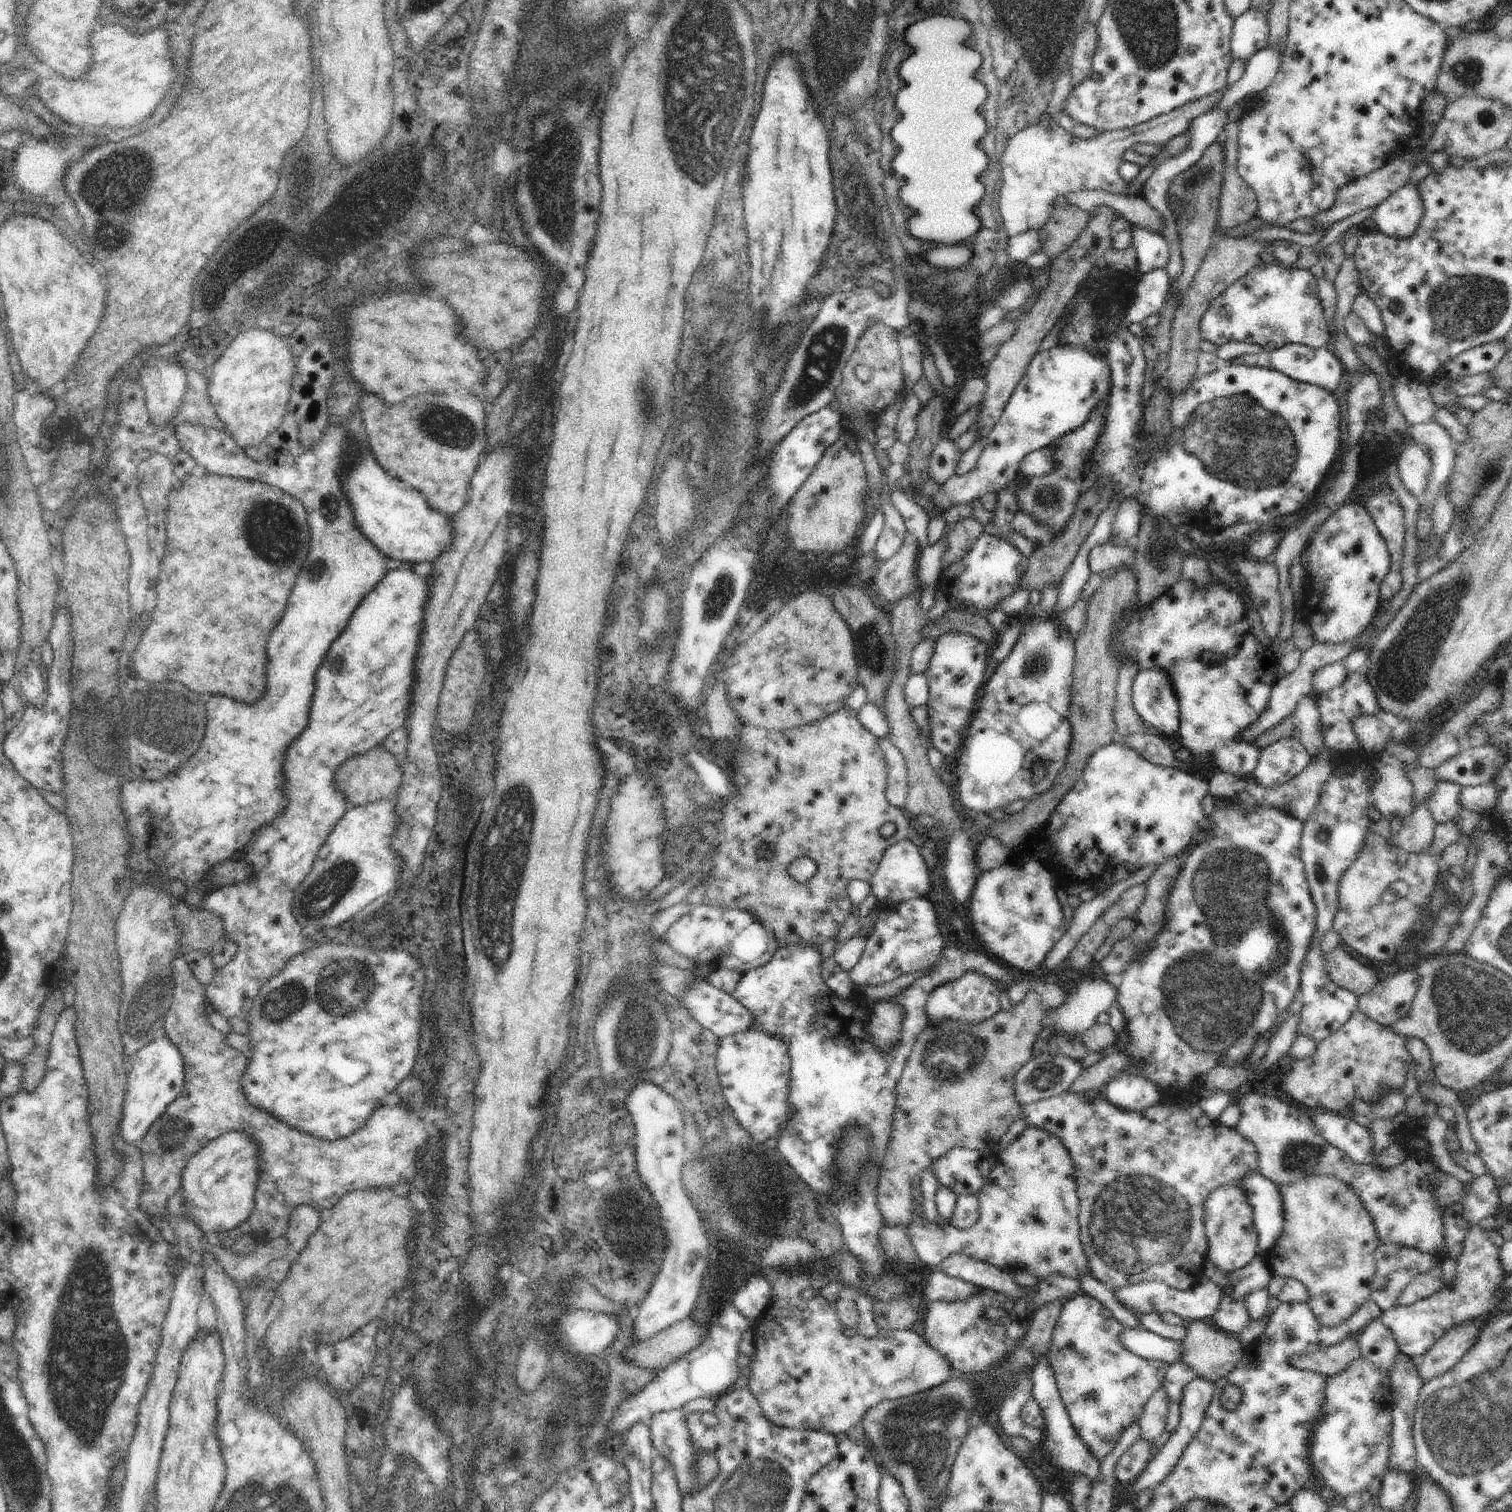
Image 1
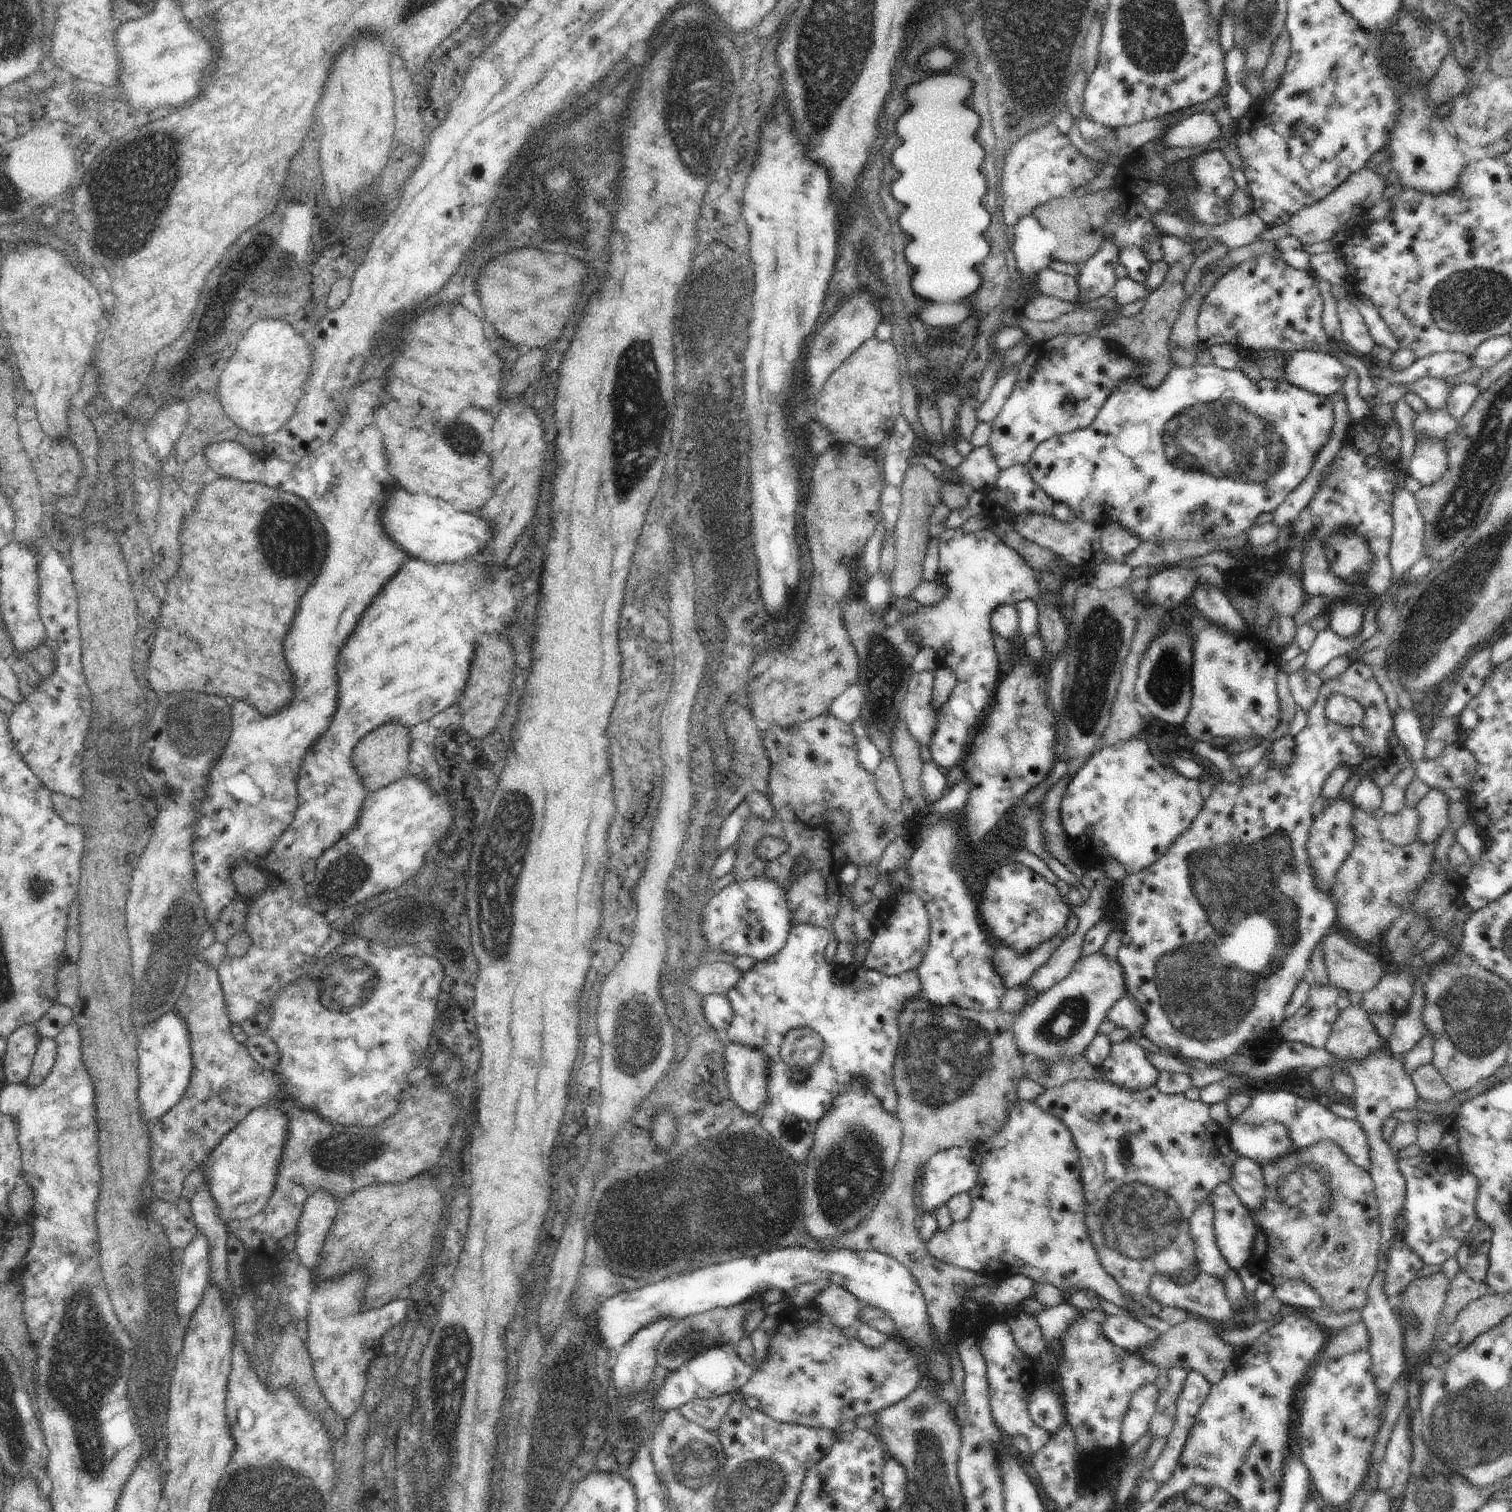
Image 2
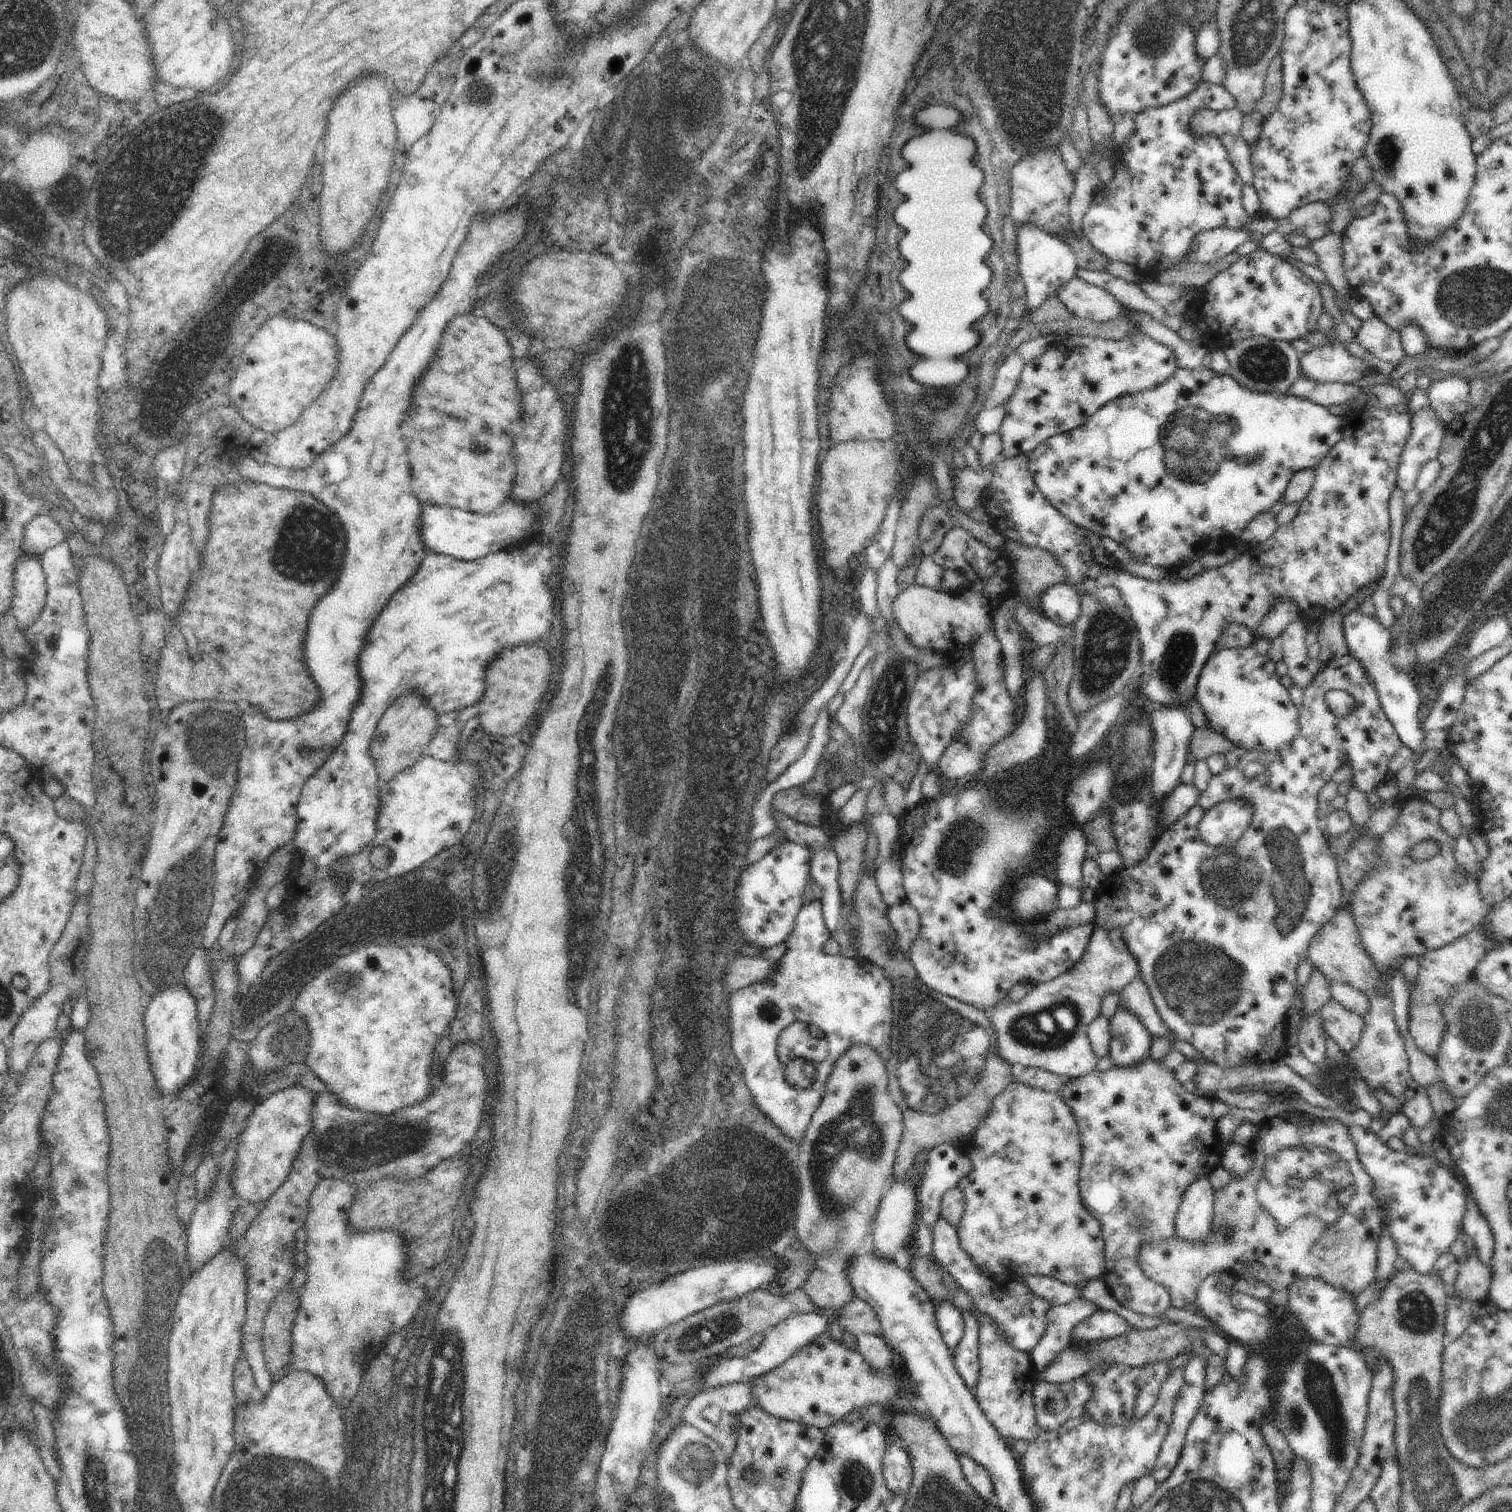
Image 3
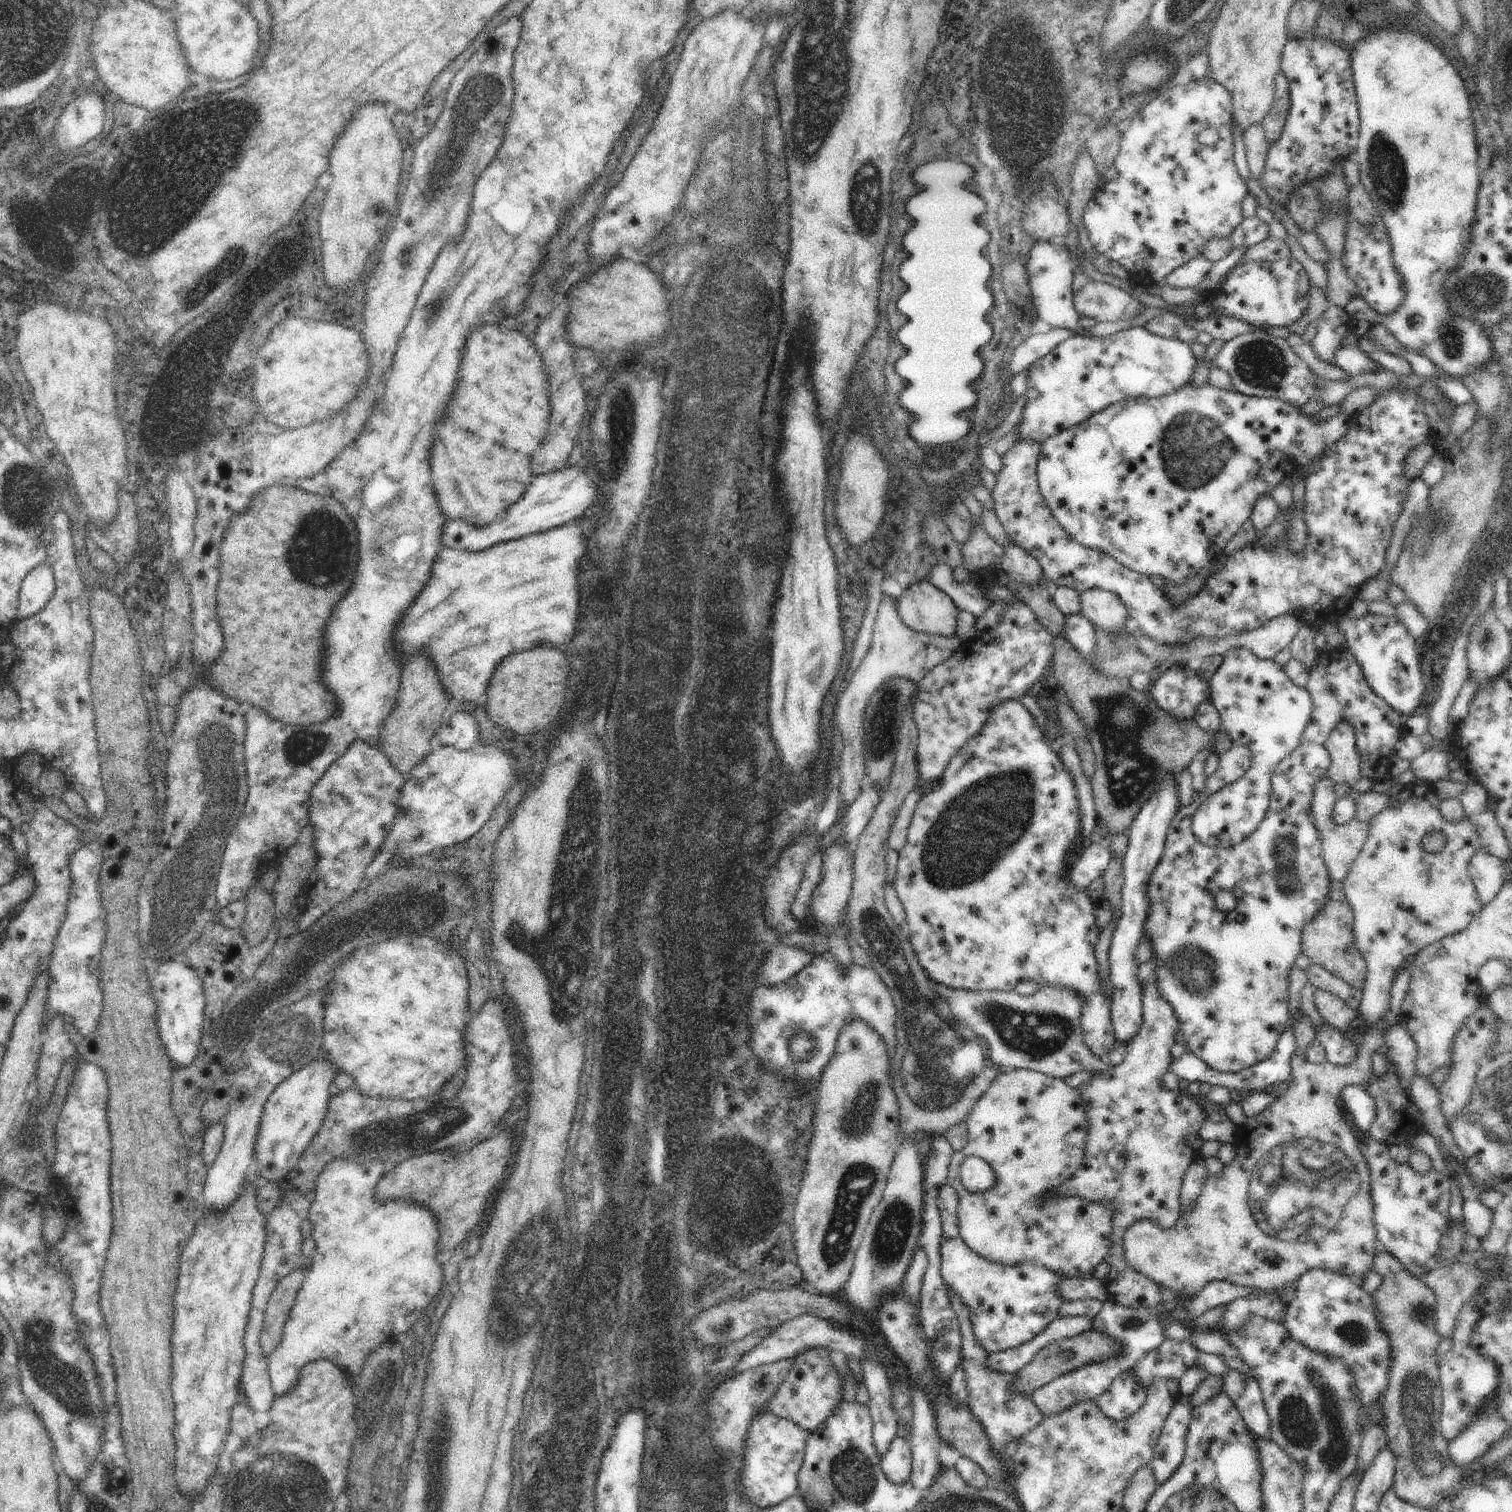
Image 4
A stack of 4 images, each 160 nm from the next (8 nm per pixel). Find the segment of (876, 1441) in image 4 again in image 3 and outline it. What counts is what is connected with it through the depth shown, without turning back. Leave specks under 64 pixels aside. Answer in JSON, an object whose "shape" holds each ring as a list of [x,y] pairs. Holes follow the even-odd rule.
{"shape":[[[861,1333],[857,1336],[856,1350],[873,1372],[882,1372],[891,1366],[892,1348],[888,1346],[887,1340],[871,1333]]]}

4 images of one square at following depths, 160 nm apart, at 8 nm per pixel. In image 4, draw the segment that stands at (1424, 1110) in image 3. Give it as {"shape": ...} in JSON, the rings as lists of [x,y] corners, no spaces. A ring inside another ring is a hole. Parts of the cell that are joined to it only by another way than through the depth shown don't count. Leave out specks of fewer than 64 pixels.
{"shape":[[[1431,784],[1405,787],[1399,798],[1392,798],[1388,806],[1369,821],[1368,838],[1343,881],[1345,898],[1353,911],[1355,944],[1367,964],[1366,983],[1358,1009],[1367,1029],[1382,1022],[1388,1014],[1392,984],[1409,961],[1421,954],[1426,946],[1461,932],[1484,907],[1468,875],[1470,860],[1481,850],[1480,836],[1468,816],[1460,822],[1446,820],[1440,813],[1441,802]],[[1434,833],[1444,835],[1446,846],[1441,852],[1426,852],[1422,842]],[[1399,1026],[1388,1028],[1384,1034],[1382,1051],[1389,1064],[1398,1070],[1400,1086],[1411,1093],[1410,1086],[1416,1076],[1417,1047],[1407,1030]]]}

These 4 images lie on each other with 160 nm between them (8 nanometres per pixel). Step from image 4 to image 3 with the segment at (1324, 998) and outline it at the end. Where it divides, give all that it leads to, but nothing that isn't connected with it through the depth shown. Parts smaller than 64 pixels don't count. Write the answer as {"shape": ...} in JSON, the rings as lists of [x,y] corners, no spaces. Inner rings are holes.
{"shape":[[[1332,998],[1318,1010],[1318,1014],[1323,1020],[1325,1034],[1338,1044],[1344,1054],[1350,1053],[1358,1045],[1364,1029],[1362,1017]]]}

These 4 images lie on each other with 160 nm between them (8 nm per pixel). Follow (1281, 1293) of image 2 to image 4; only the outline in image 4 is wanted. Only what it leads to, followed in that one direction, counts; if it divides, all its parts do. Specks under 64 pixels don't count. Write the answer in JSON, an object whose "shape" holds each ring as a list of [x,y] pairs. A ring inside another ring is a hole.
{"shape":[[[1322,1268],[1304,1272],[1297,1280],[1296,1297],[1286,1304],[1282,1323],[1298,1344],[1324,1356],[1340,1358],[1348,1366],[1354,1378],[1354,1390],[1362,1404],[1358,1410],[1360,1430],[1366,1426],[1370,1406],[1381,1402],[1386,1394],[1392,1364],[1390,1338],[1380,1326],[1372,1294],[1363,1288],[1364,1279],[1356,1274],[1346,1275]]]}

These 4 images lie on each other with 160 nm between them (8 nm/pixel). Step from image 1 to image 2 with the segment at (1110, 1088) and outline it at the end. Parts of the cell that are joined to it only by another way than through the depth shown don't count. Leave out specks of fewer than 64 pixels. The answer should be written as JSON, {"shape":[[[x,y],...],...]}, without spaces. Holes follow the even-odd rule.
{"shape":[[[1125,1039],[1113,1044],[1111,1048],[1110,1056],[1100,1068],[1103,1080],[1130,1092],[1146,1090],[1158,1081],[1160,1073],[1149,1060],[1149,1052],[1135,1041]]]}

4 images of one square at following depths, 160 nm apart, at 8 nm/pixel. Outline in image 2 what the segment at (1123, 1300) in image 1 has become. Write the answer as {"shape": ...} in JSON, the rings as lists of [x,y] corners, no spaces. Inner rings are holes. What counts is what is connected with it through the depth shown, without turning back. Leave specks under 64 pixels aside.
{"shape":[[[1200,1273],[1196,1280],[1186,1286],[1174,1284],[1167,1275],[1155,1275],[1148,1286],[1148,1294],[1152,1300],[1156,1300],[1163,1307],[1182,1308],[1188,1313],[1198,1314],[1204,1320],[1226,1322],[1234,1314],[1222,1281],[1218,1277],[1210,1276],[1210,1274]]]}

